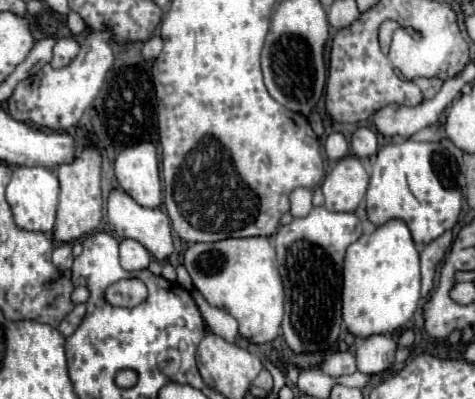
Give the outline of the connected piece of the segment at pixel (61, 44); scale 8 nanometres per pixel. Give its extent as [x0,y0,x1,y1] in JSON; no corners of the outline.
[50,37,80,69]

